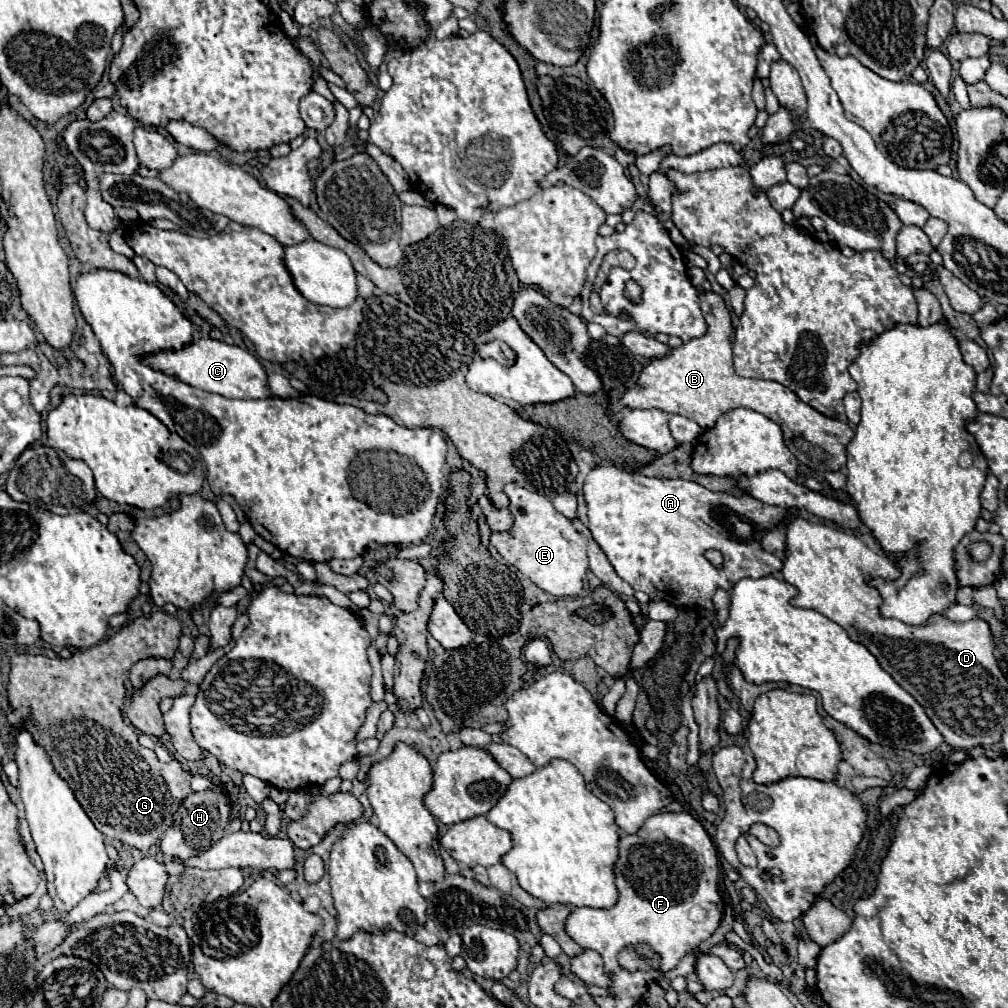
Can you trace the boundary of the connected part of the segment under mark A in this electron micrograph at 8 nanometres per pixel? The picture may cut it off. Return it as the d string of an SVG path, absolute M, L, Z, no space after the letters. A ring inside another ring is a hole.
M617 466L593 468L585 478L583 494L589 530L595 542L615 572L633 590L645 592L651 600L665 600L679 608L713 610L711 596L717 588L731 590L743 576L769 576L783 566L781 560L765 552L757 540L735 540L717 516L719 508L729 508L763 530L773 528L785 518L785 508L763 504L749 494L733 496L727 492L711 492L695 482L647 478ZM709 548L723 554L725 566L721 570L711 566L703 556Z

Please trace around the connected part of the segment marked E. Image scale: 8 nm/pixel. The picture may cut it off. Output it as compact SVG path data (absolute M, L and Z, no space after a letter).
M507 484L505 494L509 498L509 512L513 514L513 528L509 532L493 532L489 536L491 546L547 594L555 598L577 596L587 572L587 540L545 496L517 484Z

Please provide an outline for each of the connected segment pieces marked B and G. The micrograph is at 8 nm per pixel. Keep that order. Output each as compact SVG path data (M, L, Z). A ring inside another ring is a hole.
M699 292L703 318L707 322L707 332L701 338L691 338L679 348L671 348L669 354L661 358L651 358L647 366L639 372L639 386L621 394L621 404L627 408L659 408L669 414L679 414L695 420L701 428L711 428L717 416L731 408L751 408L773 422L781 424L787 448L797 456L797 460L817 472L839 470L845 466L845 446L855 434L845 422L831 420L811 406L803 404L789 388L769 382L769 380L749 380L737 376L731 358L731 334L733 326L730 311L725 300L715 294Z
M153 612L151 616L135 618L101 644L77 650L71 658L15 654L9 662L9 712L5 726L11 736L11 744L15 734L27 728L33 734L33 740L45 748L57 774L69 784L95 828L107 838L121 840L123 844L129 844L137 850L149 850L151 844L163 838L163 832L171 826L173 814L181 806L181 800L191 794L191 774L185 772L177 760L175 764L161 764L153 750L139 746L137 730L125 726L121 716L121 706L125 700L123 682L129 676L129 668L141 658L173 658L179 636L181 626L173 616L165 612Z

